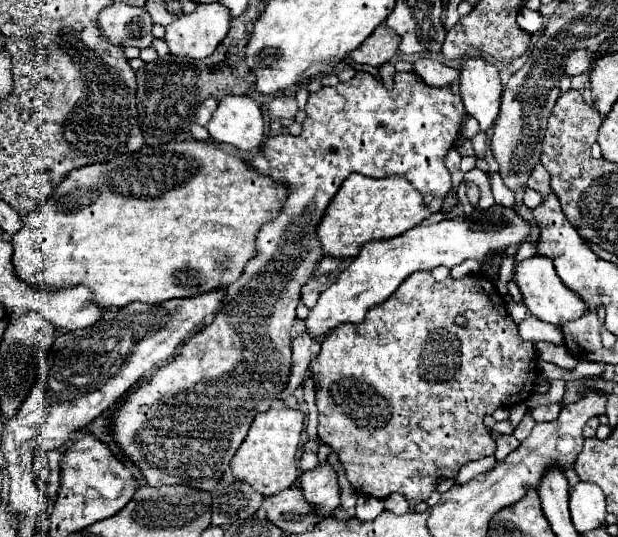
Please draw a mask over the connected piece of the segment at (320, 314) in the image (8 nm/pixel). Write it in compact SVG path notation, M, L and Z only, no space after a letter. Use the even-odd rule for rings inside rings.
M493 204L487 210L475 208L469 216L453 216L437 224L415 226L393 240L367 242L351 264L339 274L339 278L321 292L319 302L309 310L305 320L307 330L313 336L323 336L339 324L361 322L365 312L371 306L387 300L411 272L433 270L435 266L451 268L469 258L483 262L489 252L523 244L529 238L531 228L533 226L517 210Z

